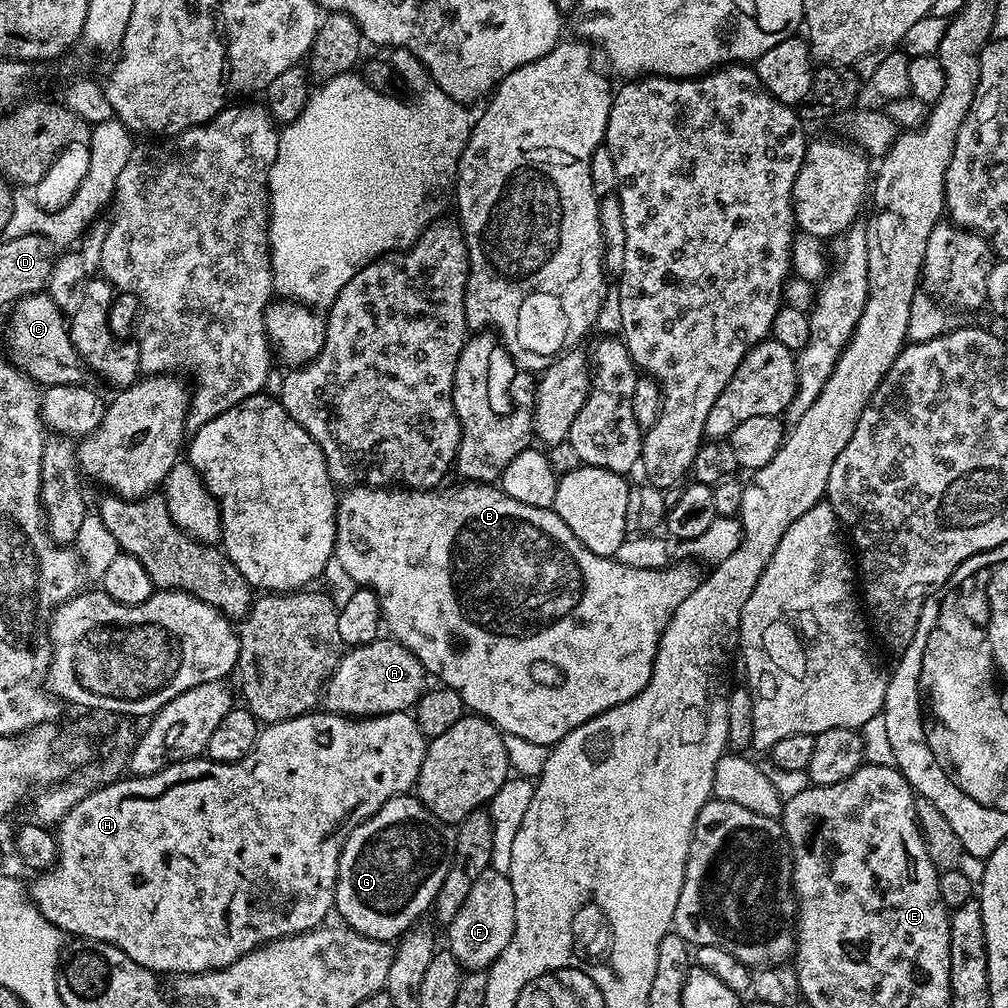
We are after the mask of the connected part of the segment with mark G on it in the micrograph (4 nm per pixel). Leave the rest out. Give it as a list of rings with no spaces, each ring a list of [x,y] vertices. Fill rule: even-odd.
[[[412,794],[395,796],[386,801],[376,813],[364,820],[346,838],[336,875],[335,911],[347,927],[375,940],[395,941],[417,923],[427,908],[433,907],[442,878],[450,870],[456,845],[453,825],[440,820],[423,802]]]

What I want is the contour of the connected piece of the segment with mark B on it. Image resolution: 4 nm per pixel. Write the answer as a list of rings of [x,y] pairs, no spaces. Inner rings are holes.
[[[460,482],[457,485],[457,488],[441,487],[439,490],[352,486],[341,491],[336,501],[335,563],[340,563],[341,570],[353,580],[353,585],[371,588],[375,592],[387,631],[389,628],[392,631],[389,633],[422,661],[425,672],[435,679],[437,676],[440,679],[437,681],[443,687],[453,688],[462,698],[465,709],[483,716],[504,733],[518,735],[529,742],[554,746],[566,738],[570,730],[634,698],[648,685],[660,635],[664,633],[674,610],[678,610],[678,606],[682,606],[682,602],[686,602],[686,598],[690,598],[692,591],[699,586],[701,573],[696,573],[696,564],[692,562],[673,563],[660,570],[638,570],[634,566],[620,564],[611,556],[599,556],[586,550],[586,546],[574,538],[570,526],[566,526],[566,522],[562,522],[552,508],[526,506],[526,502],[510,498],[499,487],[488,482]]]

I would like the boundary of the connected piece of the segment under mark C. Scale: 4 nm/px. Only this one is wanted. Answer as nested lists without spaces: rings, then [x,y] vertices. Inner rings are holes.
[[[47,291],[20,298],[15,301],[12,309],[12,356],[20,371],[31,376],[40,386],[84,384],[86,368],[80,355],[74,350],[71,338],[68,337],[66,316],[51,300]]]

